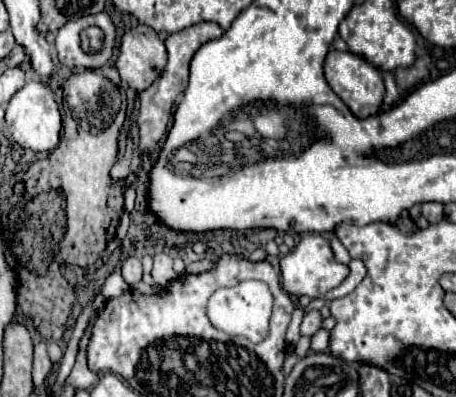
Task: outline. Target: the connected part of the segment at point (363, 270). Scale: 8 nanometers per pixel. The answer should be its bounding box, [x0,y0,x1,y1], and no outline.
[323,259,367,301]

